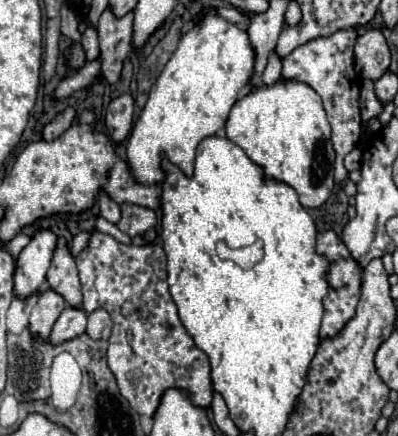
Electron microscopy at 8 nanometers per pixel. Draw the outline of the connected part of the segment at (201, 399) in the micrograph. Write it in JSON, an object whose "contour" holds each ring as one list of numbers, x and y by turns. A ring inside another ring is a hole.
{"contour":[[93,232,89,244,75,258,83,288,83,310,93,312,105,308,113,318,113,334,109,338,109,368,117,378,119,392,129,400,135,412,153,416,167,388,185,388,193,404,209,408,211,368,209,358,199,350,179,320,177,306,167,288,167,260,157,244,125,246,115,238],[157,252,157,268,155,268]]}

